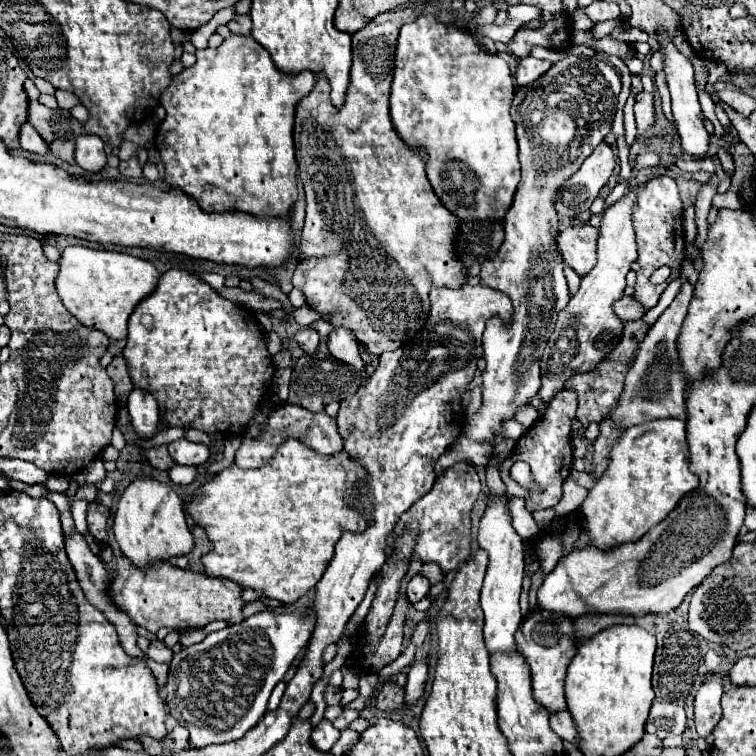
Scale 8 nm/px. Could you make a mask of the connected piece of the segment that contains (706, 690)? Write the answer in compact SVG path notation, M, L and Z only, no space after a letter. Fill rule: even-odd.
M708 673L704 683L700 685L696 699L694 699L694 713L696 713L696 731L700 737L708 737L712 729L720 721L720 697L722 697L724 681L722 677Z

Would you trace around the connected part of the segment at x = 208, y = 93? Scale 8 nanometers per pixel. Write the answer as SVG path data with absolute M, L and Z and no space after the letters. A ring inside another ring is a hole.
M230 35L228 39L224 39L224 43L218 49L202 49L196 51L196 63L192 67L186 67L180 75L174 77L172 85L162 93L160 103L166 109L166 119L162 121L158 135L156 135L156 147L160 151L162 163L166 167L166 183L170 187L176 187L180 191L184 191L188 197L196 199L198 205L204 211L246 211L254 217L288 217L290 211L294 209L294 203L298 199L298 189L296 189L296 157L294 157L294 139L292 139L292 129L294 129L294 113L296 113L296 105L300 103L300 99L304 95L308 95L312 91L316 83L316 77L310 71L304 71L300 75L286 75L280 73L276 69L276 65L270 59L270 53L256 43L250 35L248 37L240 37L240 35Z

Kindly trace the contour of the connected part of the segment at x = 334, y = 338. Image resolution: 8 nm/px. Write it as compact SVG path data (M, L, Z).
M334 327L328 335L328 349L330 349L332 357L348 363L350 367L358 369L360 373L364 371L364 361L360 359L358 341L356 341L356 335L352 329Z

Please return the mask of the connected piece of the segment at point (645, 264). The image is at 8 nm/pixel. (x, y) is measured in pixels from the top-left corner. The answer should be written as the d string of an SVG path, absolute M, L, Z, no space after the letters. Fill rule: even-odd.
M654 177L644 189L638 191L638 203L636 203L636 211L634 211L634 227L636 227L636 237L638 237L638 255L640 255L640 257L638 257L638 263L640 263L640 271L638 271L638 279L636 279L636 285L634 285L634 289L636 289L634 299L636 299L636 301L642 301L646 309L652 309L652 307L658 303L662 291L664 291L666 285L668 285L668 281L660 283L660 285L652 285L652 283L650 283L650 275L652 275L658 267L668 265L668 267L672 267L670 279L680 277L682 261L686 259L686 241L684 241L682 213L684 213L684 209L682 209L682 199L680 199L680 195L678 195L678 187L676 187L676 181L674 181L672 177Z

